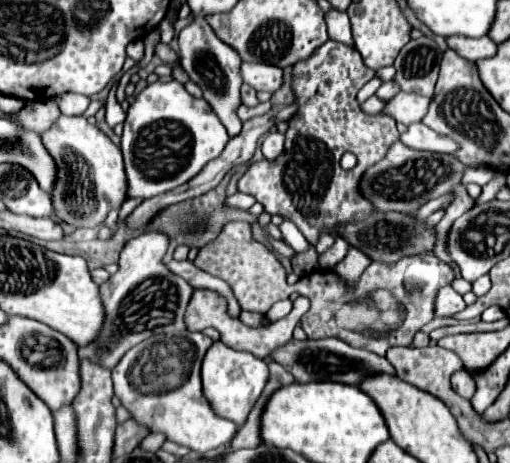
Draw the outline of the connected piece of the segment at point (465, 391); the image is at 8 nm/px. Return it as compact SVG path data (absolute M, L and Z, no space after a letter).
M461 369L461 371L457 371L457 373L453 375L451 385L453 385L453 389L455 389L461 397L465 397L465 399L471 399L471 397L475 395L475 391L477 391L475 379L473 379L465 369Z

